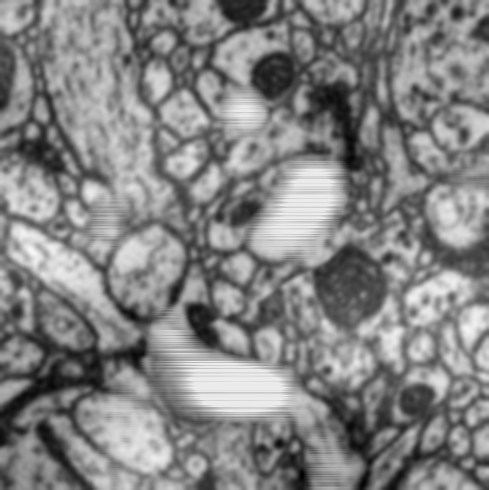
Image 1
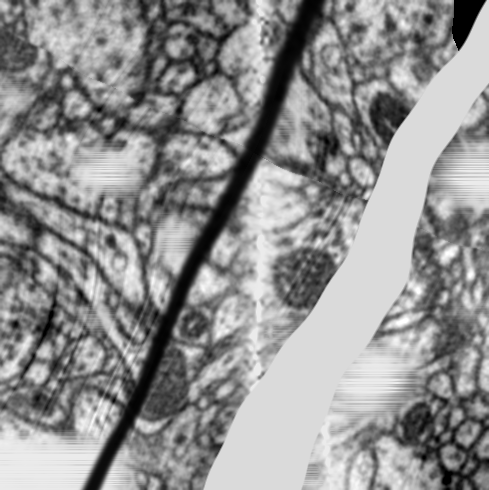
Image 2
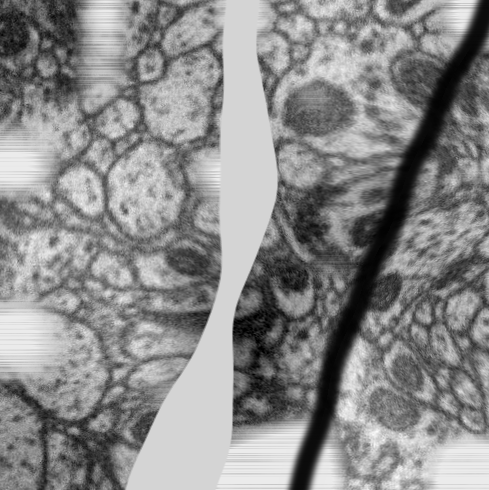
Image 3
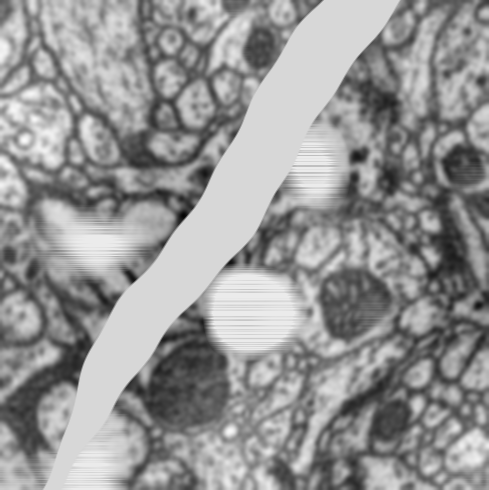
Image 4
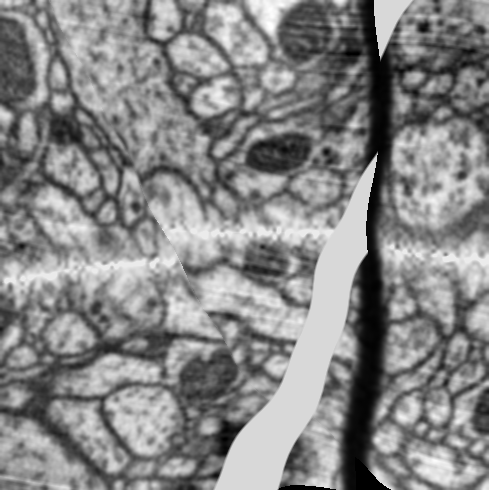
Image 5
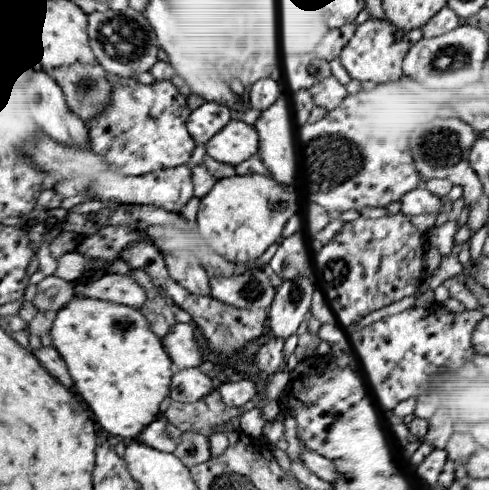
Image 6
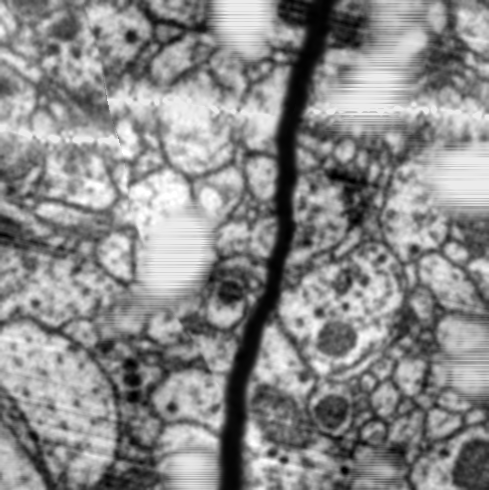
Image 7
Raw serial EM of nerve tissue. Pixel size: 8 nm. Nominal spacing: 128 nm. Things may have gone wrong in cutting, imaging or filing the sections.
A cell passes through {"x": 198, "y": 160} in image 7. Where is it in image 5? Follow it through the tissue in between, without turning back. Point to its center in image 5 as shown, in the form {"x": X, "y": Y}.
{"x": 190, "y": 54}

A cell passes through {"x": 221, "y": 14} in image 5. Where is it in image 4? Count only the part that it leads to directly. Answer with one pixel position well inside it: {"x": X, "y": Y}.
{"x": 227, "y": 88}

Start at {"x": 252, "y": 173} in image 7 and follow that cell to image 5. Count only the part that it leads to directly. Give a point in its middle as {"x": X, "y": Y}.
{"x": 317, "y": 187}

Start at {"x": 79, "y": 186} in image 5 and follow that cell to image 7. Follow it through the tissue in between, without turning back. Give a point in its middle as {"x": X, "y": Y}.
{"x": 74, "y": 173}

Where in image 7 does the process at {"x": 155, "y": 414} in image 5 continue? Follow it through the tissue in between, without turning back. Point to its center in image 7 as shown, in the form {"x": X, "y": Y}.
{"x": 66, "y": 402}

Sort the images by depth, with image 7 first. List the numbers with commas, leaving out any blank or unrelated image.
7, 3, 6, 2, 4, 1, 5

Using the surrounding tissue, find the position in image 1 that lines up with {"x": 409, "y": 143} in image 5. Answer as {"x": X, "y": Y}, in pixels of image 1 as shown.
{"x": 452, "y": 188}

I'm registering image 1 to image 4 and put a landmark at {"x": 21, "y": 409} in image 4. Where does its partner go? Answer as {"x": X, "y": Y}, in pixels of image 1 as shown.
{"x": 18, "y": 426}

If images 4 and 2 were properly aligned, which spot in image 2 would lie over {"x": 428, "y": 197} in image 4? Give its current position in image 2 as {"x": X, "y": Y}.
{"x": 367, "y": 156}

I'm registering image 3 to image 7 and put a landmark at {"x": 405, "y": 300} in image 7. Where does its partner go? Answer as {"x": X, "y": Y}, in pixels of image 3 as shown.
{"x": 474, "y": 243}

